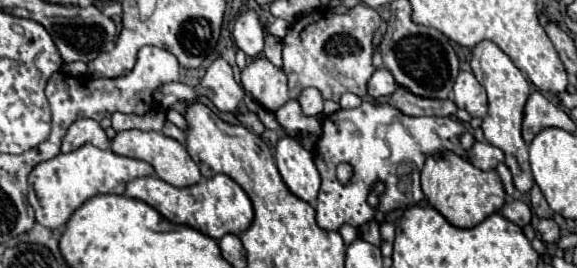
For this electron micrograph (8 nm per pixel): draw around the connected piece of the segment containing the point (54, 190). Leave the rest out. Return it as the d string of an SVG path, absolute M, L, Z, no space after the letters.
M86 143L72 153L60 153L54 159L44 161L32 169L28 177L28 203L34 207L36 221L40 225L50 229L62 229L84 201L102 193L122 195L126 191L126 183L142 175L154 175L154 167L146 161L118 155L112 149L102 151Z

